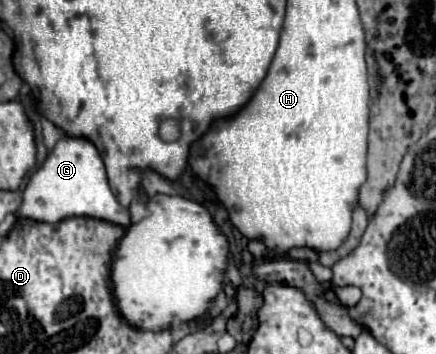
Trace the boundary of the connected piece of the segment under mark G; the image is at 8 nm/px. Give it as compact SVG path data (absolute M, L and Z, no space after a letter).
M62 137L46 157L44 165L30 177L16 215L42 223L58 223L66 217L98 217L124 229L130 227L130 213L112 195L98 149L86 139L72 137Z

